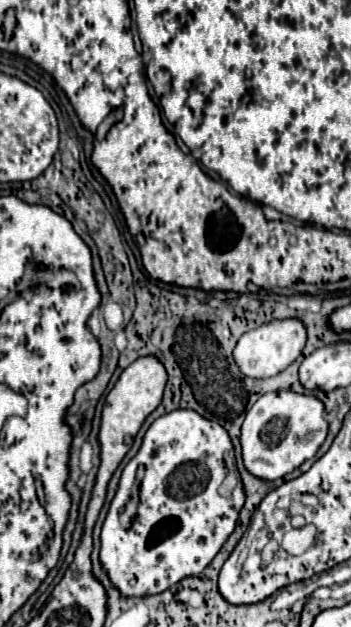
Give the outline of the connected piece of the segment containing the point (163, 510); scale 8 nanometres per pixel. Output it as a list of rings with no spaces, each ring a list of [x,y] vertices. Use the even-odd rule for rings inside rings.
[[[174,410],[170,414],[164,414],[156,418],[150,428],[144,434],[142,446],[138,454],[126,464],[122,470],[116,498],[110,504],[110,510],[106,514],[106,520],[102,524],[100,532],[100,564],[102,570],[108,574],[114,588],[124,598],[130,596],[150,596],[160,594],[174,586],[176,582],[200,574],[212,558],[220,552],[222,544],[228,540],[228,536],[234,532],[238,512],[244,506],[244,490],[240,488],[228,488],[222,490],[222,482],[226,478],[226,454],[234,454],[232,442],[228,438],[228,432],[216,424],[208,422],[206,418],[200,418],[194,410]],[[144,466],[144,478],[138,484],[140,486],[140,504],[134,520],[130,522],[130,528],[124,530],[124,526],[118,520],[118,514],[124,506],[124,500],[128,496],[128,490],[134,484],[136,468]]]

